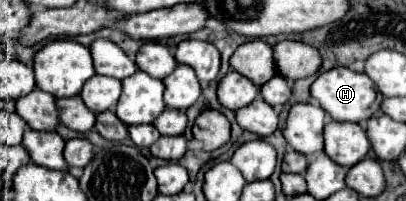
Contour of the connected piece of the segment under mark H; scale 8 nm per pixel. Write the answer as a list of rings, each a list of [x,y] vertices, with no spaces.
[[[334,67],[318,75],[318,79],[310,87],[310,93],[320,103],[320,107],[326,113],[330,113],[334,121],[354,121],[354,123],[370,119],[379,110],[384,98],[379,91],[376,91],[376,85],[370,81],[368,75],[350,71],[348,67]]]

